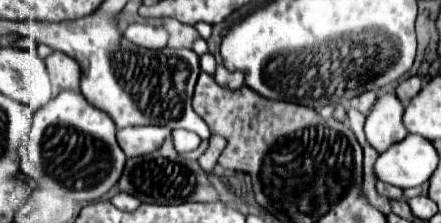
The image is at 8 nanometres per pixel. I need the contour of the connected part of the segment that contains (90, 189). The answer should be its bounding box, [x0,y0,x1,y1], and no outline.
[21,91,127,201]

